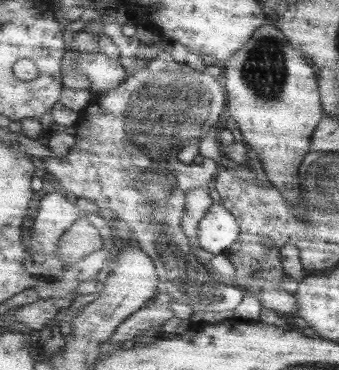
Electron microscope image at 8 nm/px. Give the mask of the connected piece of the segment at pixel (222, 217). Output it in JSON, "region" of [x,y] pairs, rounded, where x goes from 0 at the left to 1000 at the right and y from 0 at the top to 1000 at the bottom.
{"region":[[[631,554],[608,592],[590,603],[596,673],[625,689],[667,684],[714,635],[714,608],[661,554]]]}

